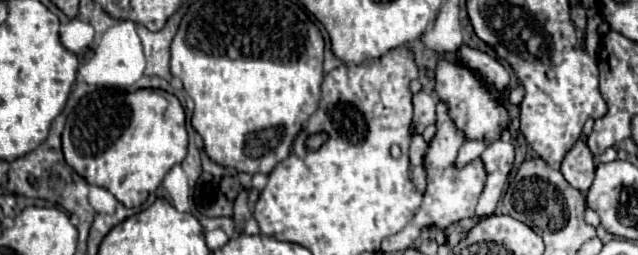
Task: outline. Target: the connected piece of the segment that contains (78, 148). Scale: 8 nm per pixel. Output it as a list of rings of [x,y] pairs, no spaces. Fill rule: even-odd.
[[[96,90],[84,96],[78,106],[68,114],[62,134],[62,148],[70,168],[74,168],[74,172],[78,172],[78,176],[82,176],[88,184],[106,188],[126,208],[138,208],[162,184],[166,172],[186,158],[188,134],[184,122],[184,108],[174,94],[164,90]]]

